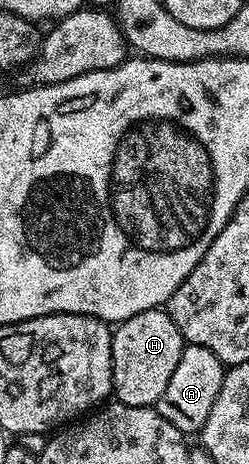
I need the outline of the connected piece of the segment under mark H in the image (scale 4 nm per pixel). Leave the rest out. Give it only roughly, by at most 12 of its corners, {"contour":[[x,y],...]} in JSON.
{"contour":[[163,307],[112,333],[112,396],[156,405],[184,335]]}

